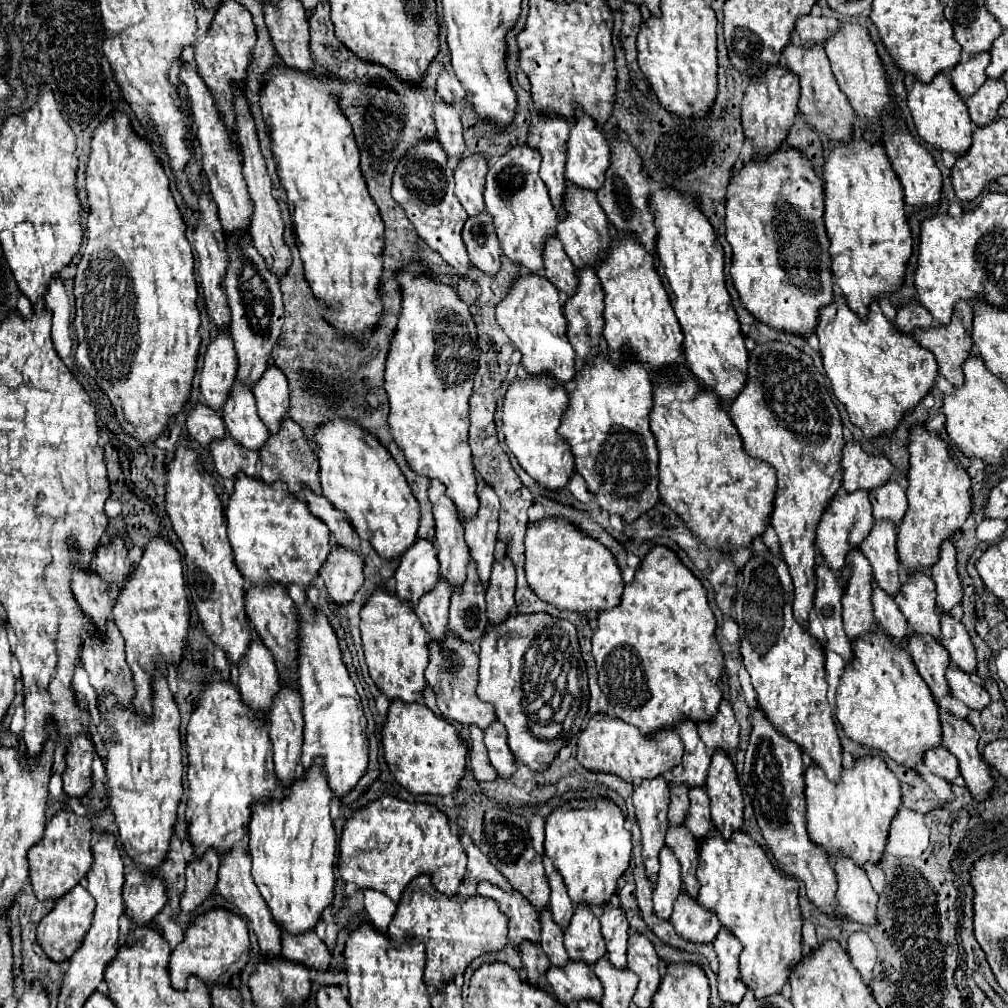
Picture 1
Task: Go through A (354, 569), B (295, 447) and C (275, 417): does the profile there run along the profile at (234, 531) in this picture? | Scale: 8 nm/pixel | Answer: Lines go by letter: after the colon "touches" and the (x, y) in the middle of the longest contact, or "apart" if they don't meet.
A: touches (326, 556)
B: touches (283, 484)
C: apart

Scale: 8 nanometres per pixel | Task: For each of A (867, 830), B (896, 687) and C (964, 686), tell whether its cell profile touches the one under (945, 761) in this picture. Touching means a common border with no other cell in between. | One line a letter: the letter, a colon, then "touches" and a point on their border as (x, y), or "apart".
A: apart
B: touches (929, 748)
C: apart

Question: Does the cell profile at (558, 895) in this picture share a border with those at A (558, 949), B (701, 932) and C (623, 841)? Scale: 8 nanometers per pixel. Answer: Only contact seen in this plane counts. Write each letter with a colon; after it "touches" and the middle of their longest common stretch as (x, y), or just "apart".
A: touches (554, 919)
B: apart
C: touches (565, 885)

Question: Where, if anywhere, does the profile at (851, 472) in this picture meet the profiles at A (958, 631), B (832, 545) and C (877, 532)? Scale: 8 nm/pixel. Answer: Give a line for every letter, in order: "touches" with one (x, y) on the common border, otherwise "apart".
A: apart
B: touches (854, 490)
C: apart

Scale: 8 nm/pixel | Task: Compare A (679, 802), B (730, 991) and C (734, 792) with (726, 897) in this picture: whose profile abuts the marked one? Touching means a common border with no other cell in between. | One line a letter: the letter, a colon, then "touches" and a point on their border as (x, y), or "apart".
A: apart
B: touches (739, 955)
C: touches (730, 836)

